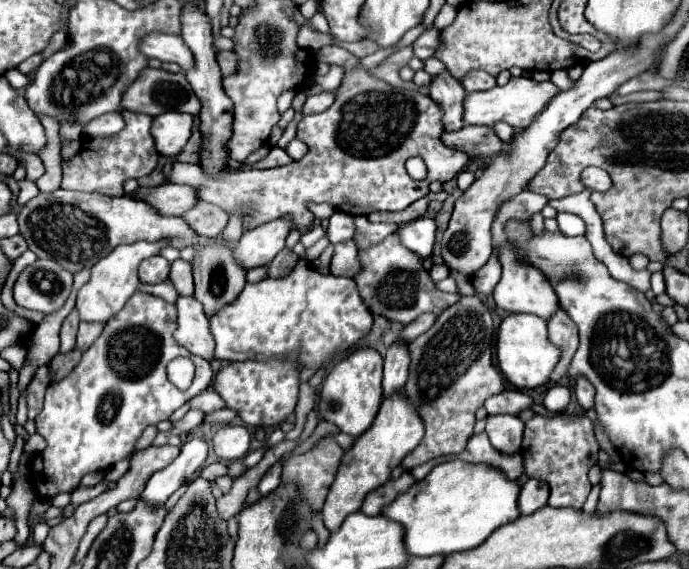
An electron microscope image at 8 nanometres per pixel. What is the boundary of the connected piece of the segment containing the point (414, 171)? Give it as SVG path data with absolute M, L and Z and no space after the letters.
M412 157L406 161L406 169L409 175L416 180L416 175L426 174L427 168L422 158Z

